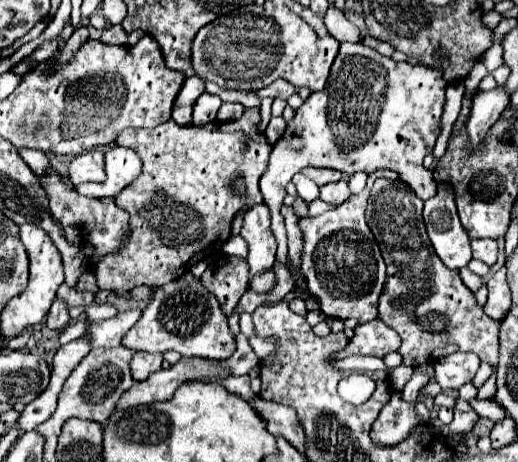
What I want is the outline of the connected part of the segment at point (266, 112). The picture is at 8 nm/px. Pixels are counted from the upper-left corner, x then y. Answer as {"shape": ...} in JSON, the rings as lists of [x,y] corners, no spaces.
{"shape":[[[263,98],[263,100],[261,100],[261,122],[259,122],[259,126],[257,126],[259,134],[265,132],[269,120],[271,120],[271,102],[273,102],[271,98]]]}

